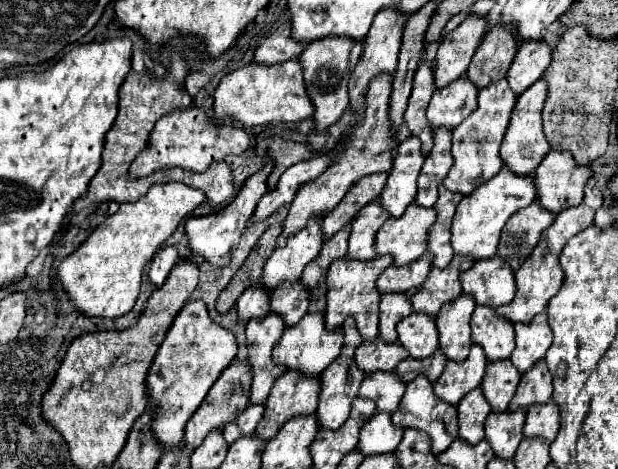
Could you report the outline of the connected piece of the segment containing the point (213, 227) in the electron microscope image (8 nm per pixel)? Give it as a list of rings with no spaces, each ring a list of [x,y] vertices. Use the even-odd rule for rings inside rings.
[[[269,161],[259,173],[251,175],[245,181],[245,185],[241,187],[239,195],[225,209],[221,209],[217,213],[211,213],[211,215],[205,215],[205,217],[193,217],[193,219],[185,221],[185,233],[187,233],[187,239],[189,239],[189,249],[195,255],[201,255],[205,261],[209,261],[215,267],[227,267],[229,265],[231,253],[233,253],[233,249],[237,249],[249,217],[253,215],[259,199],[267,193],[267,175],[271,173],[271,169],[273,169],[273,163]]]

